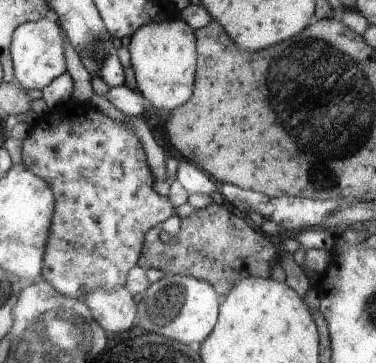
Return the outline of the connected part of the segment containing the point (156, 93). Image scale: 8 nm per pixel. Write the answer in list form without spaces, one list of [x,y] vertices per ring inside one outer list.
[[[181,17],[149,22],[131,35],[128,51],[130,65],[139,91],[153,107],[173,109],[183,105],[193,91],[195,81],[195,30]]]

